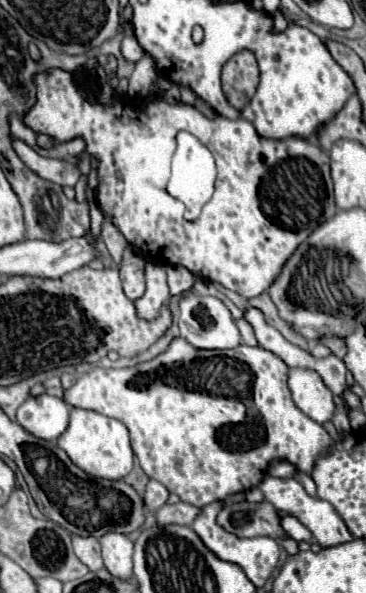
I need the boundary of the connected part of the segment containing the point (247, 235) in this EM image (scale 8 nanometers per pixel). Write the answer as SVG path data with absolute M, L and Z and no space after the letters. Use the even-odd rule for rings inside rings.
M50 70L46 74L38 74L36 76L36 82L38 82L38 100L36 100L36 106L26 114L24 118L24 124L30 126L34 132L44 132L44 134L50 134L56 138L56 142L66 142L70 138L76 138L76 136L82 136L86 140L86 150L92 158L98 160L98 192L96 192L96 198L98 198L98 204L104 212L104 216L108 216L118 228L120 232L126 236L126 240L150 262L162 262L162 264L178 264L178 266L186 266L192 274L196 276L202 276L210 282L220 282L222 286L238 292L240 296L244 298L254 298L262 292L268 290L270 282L274 282L274 278L280 274L284 262L292 256L292 252L308 238L308 234L324 220L330 220L334 214L336 214L336 206L334 206L334 196L332 196L332 178L330 178L330 158L328 154L318 146L318 144L312 144L308 140L302 140L302 138L284 138L284 140L266 140L262 136L256 134L254 126L244 120L244 118L236 118L236 120L228 120L228 118L222 118L222 116L214 116L214 118L206 118L204 114L200 114L194 106L188 106L188 104L168 104L164 100L150 100L150 106L148 110L146 108L138 108L134 110L134 106L128 104L126 98L120 98L120 106L118 106L118 100L114 104L108 104L108 106L102 106L96 102L94 94L90 92L82 92L82 82L86 84L86 80L78 74L68 74L64 70ZM178 132L190 132L194 134L212 154L214 154L214 160L216 160L216 170L218 170L218 176L216 176L216 182L214 182L214 194L212 198L206 202L202 214L188 222L184 220L184 204L180 200L174 200L168 190L166 190L166 184L168 184L168 178L170 178L170 148L176 146L174 138Z

